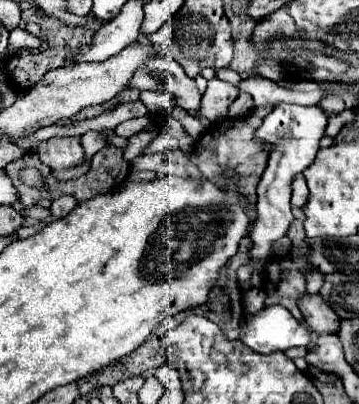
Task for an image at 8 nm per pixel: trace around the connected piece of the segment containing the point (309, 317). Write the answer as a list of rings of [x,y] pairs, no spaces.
[[[305,292],[299,300],[299,310],[303,312],[303,318],[305,318],[305,324],[319,336],[325,336],[329,332],[337,334],[337,324],[339,324],[339,318],[337,314],[327,306],[327,302],[319,296],[319,294],[309,294]]]

